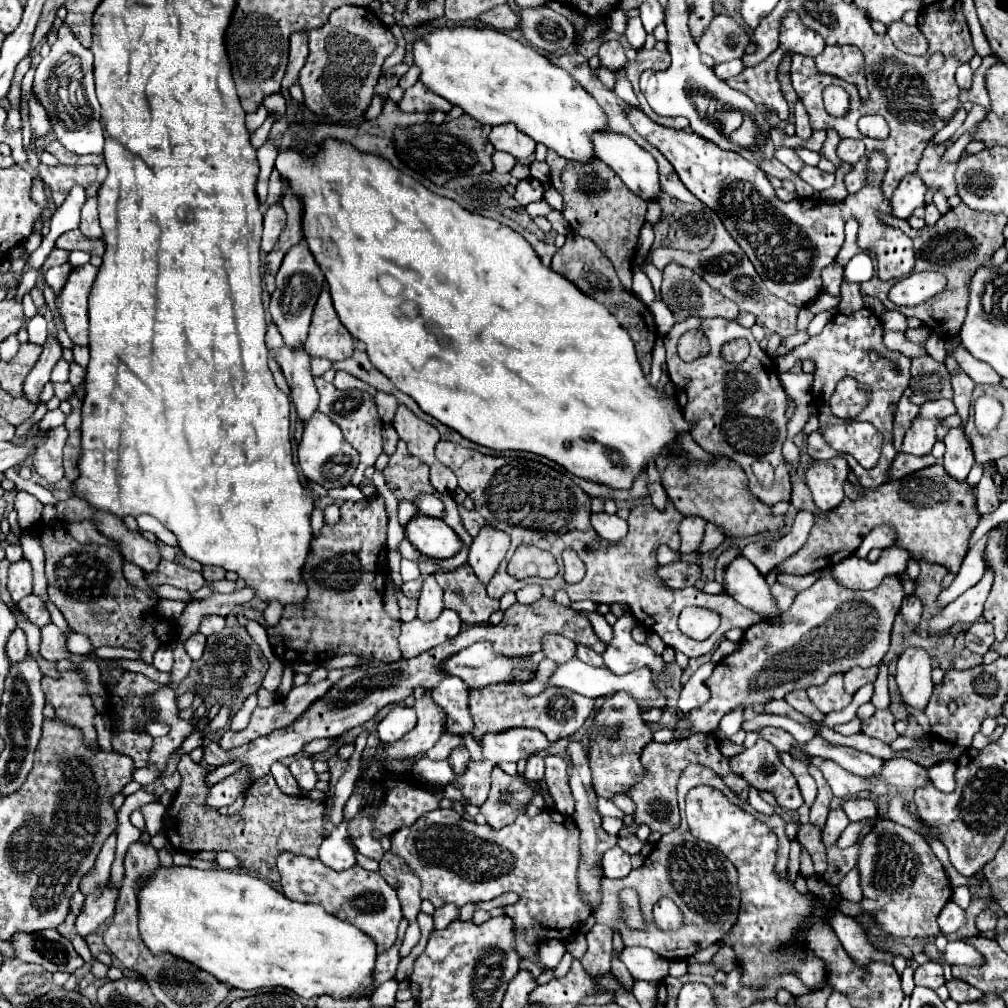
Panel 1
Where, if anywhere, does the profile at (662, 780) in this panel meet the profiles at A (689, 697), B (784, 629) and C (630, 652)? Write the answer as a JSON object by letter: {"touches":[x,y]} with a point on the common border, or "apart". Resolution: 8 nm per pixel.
{"A":"apart","B":{"touches":[700,733]},"C":"apart"}

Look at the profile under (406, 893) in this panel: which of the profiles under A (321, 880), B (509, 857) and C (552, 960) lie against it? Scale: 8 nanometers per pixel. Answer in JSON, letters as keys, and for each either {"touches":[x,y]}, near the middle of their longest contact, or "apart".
{"A":{"touches":[395,891]},"B":{"touches":[410,870]},"C":"apart"}

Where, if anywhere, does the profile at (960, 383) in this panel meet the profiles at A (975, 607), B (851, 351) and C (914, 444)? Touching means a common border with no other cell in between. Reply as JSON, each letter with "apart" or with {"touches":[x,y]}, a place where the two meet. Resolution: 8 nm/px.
{"A":"apart","B":"apart","C":{"touches":[954,405]}}

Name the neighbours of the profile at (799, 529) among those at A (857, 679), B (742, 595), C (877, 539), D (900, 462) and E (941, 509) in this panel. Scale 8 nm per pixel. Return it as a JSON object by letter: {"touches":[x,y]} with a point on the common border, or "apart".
{"A":"apart","B":{"touches":[752,564]},"C":"apart","D":"apart","E":{"touches":[807,536]}}

